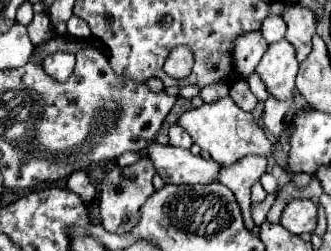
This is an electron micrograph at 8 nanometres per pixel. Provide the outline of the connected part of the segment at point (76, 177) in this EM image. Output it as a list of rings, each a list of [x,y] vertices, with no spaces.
[[[73,172],[69,178],[67,178],[67,188],[81,194],[85,198],[85,204],[89,204],[93,200],[93,196],[97,194],[97,188],[89,182],[87,178],[87,172]]]

